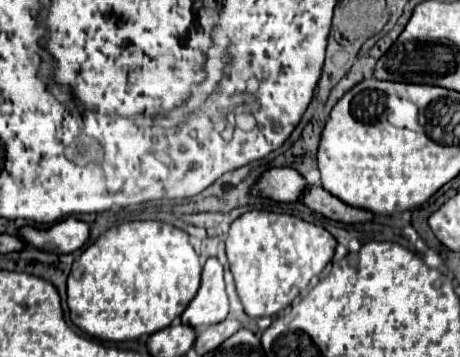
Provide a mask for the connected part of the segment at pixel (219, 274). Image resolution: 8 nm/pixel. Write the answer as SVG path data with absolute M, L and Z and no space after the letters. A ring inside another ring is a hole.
M209 257L203 267L203 279L197 295L187 305L187 309L181 315L181 323L191 327L209 327L213 323L219 323L229 313L229 299L225 293L225 281L223 281L223 265L217 261L217 257Z

